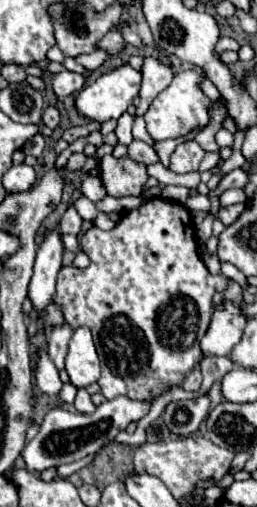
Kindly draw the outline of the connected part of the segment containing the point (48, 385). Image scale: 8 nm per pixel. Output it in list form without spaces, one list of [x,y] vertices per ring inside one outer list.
[[[46,352],[40,354],[40,358],[36,358],[36,378],[38,378],[40,392],[44,392],[44,394],[54,396],[62,388],[62,382],[58,378],[58,370]]]

